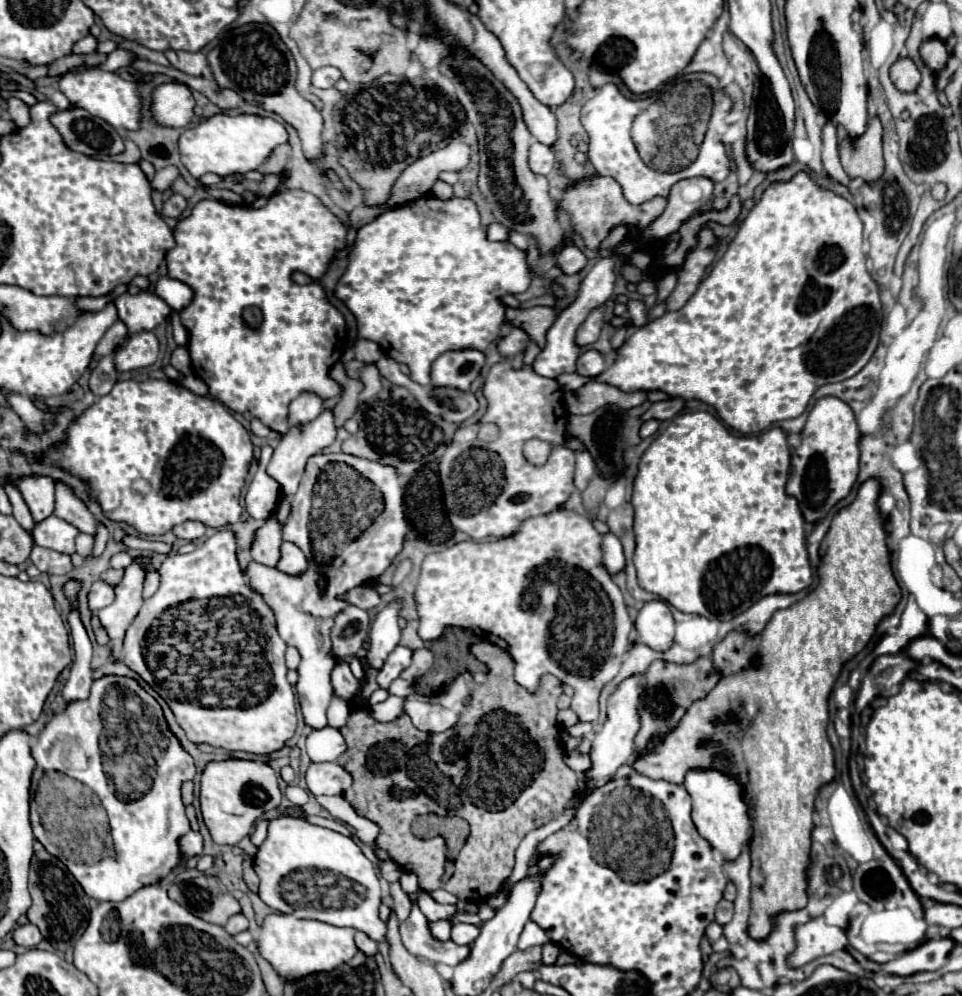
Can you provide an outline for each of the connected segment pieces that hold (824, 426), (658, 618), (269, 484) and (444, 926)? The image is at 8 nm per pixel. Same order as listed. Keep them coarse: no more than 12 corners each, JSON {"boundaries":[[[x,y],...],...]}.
{"boundaries":[[[817,401],[793,451],[787,495],[819,523],[859,473],[847,403]],[[649,601],[635,619],[639,641],[653,651],[673,645],[669,605]],[[263,447],[247,487],[245,509],[253,519],[277,513],[279,485],[265,473],[273,449]],[[449,921],[431,923],[431,933],[439,941],[451,939]]]}

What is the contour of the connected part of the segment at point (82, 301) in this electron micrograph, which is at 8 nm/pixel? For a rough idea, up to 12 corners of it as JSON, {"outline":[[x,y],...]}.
{"outline":[[113,293],[101,297],[77,297],[75,307],[79,311],[99,311]]}

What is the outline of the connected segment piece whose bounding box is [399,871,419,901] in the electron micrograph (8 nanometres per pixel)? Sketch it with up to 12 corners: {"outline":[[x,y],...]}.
{"outline":[[403,873],[399,879],[403,891],[415,901],[419,891],[417,877]]}

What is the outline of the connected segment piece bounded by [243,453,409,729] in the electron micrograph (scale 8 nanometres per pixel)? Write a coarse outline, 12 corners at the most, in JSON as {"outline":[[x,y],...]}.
{"outline":[[313,455],[283,525],[309,571],[251,561],[297,647],[305,723],[327,725],[341,595],[377,581],[409,525],[395,467]]}

